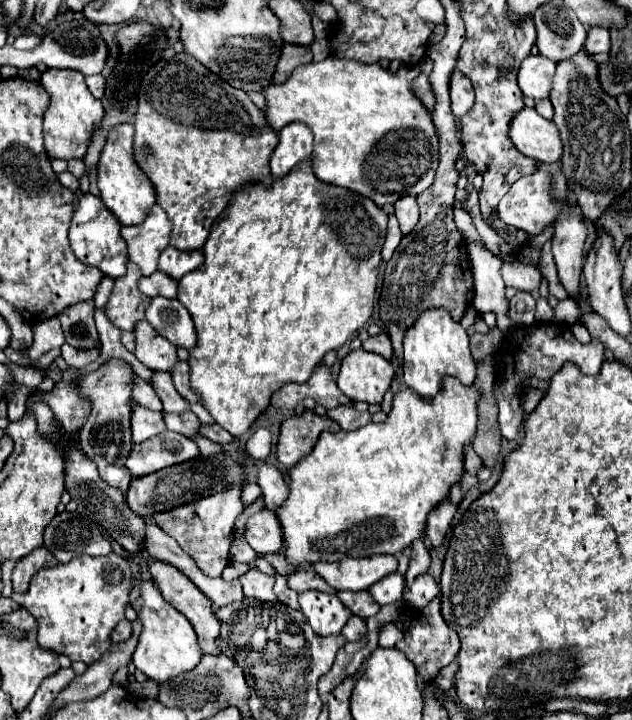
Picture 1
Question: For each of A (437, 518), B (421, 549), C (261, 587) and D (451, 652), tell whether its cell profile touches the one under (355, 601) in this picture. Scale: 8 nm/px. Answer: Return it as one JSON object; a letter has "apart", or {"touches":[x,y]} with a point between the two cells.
{"A":"apart","B":"apart","C":"apart","D":"apart"}

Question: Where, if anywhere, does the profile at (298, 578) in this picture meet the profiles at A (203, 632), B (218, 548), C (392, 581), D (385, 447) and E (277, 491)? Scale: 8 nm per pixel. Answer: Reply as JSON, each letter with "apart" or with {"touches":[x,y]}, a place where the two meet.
{"A":"apart","B":"apart","C":"apart","D":{"touches":[304,566]},"E":"apart"}

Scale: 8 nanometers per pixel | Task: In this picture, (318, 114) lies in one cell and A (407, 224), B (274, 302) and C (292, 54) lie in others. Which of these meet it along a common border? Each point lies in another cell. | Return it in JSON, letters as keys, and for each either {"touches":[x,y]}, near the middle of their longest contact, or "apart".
{"A":{"touches":[404,197]},"B":{"touches":[342,186]},"C":{"touches":[291,73]}}

